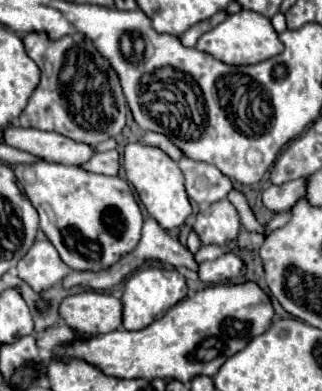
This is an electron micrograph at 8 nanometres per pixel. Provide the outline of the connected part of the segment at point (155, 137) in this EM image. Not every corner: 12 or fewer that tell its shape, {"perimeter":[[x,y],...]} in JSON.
{"perimeter":[[147,131],[141,139],[163,149],[173,161],[183,157],[181,149],[161,133]]}

